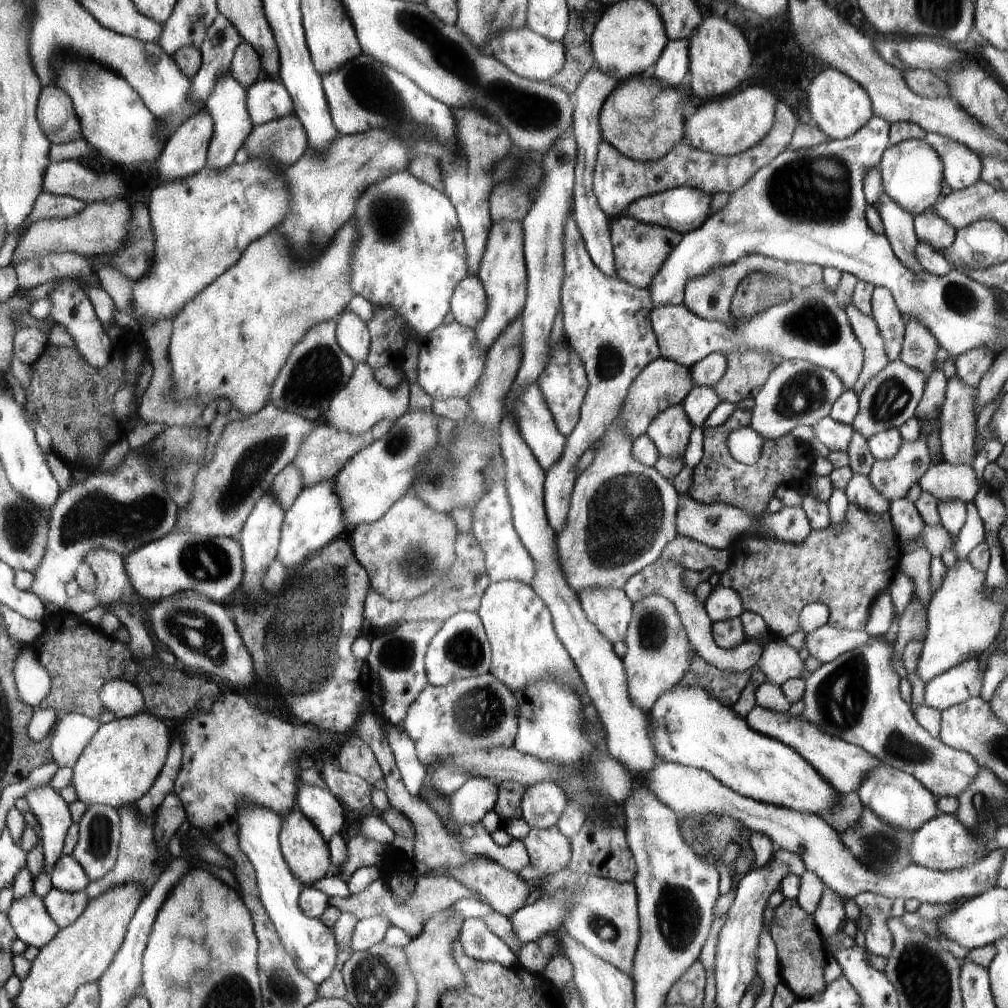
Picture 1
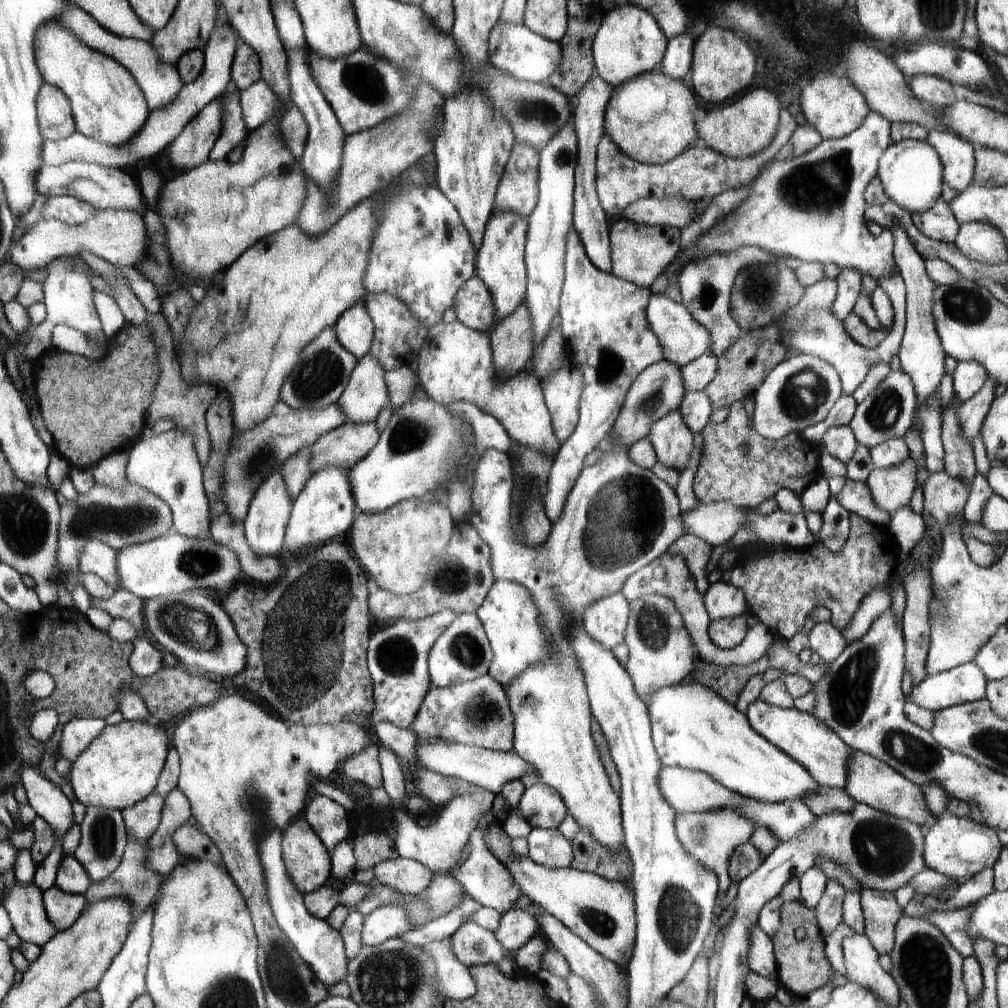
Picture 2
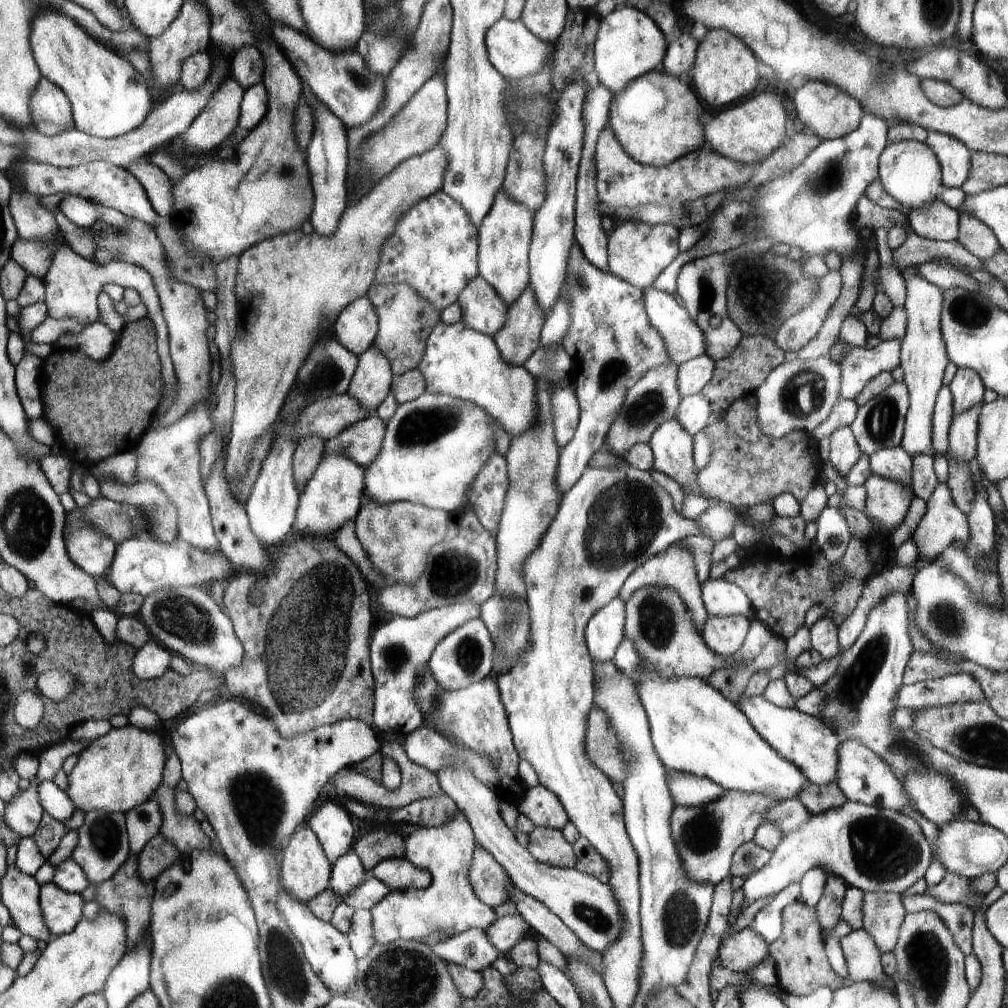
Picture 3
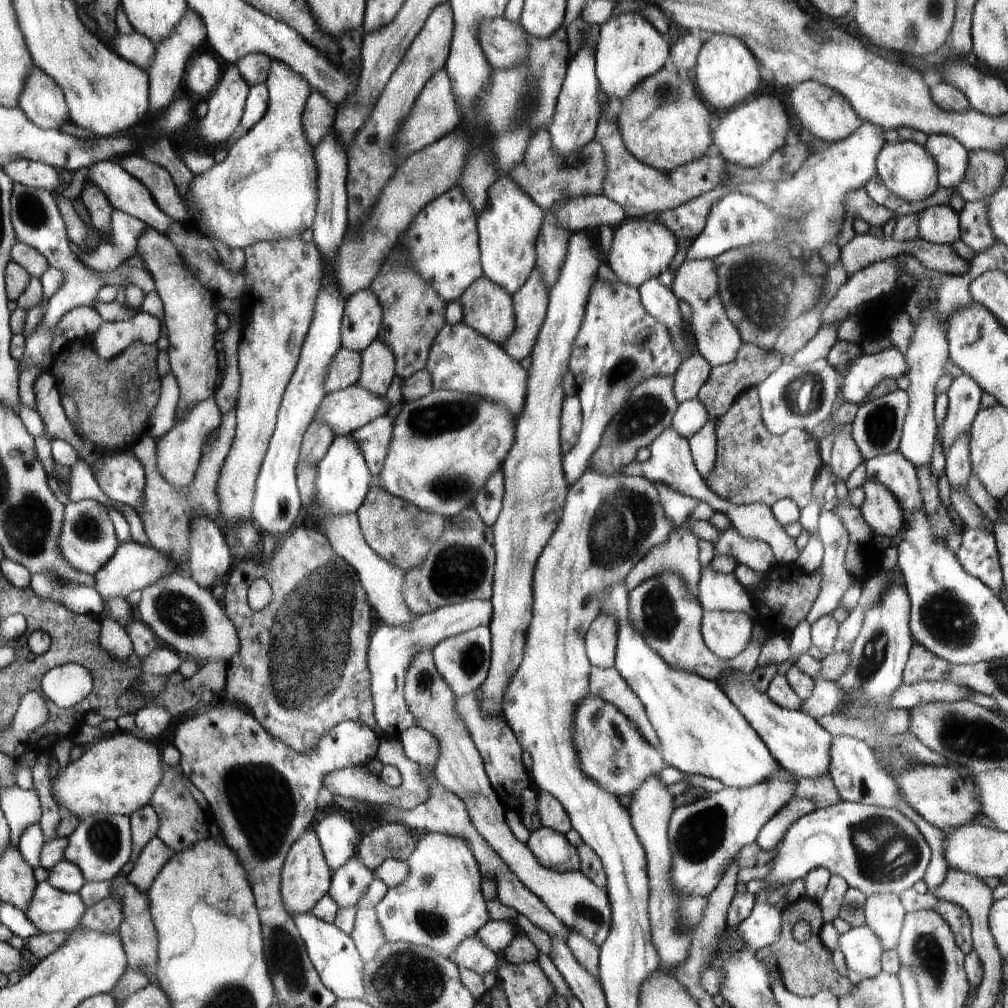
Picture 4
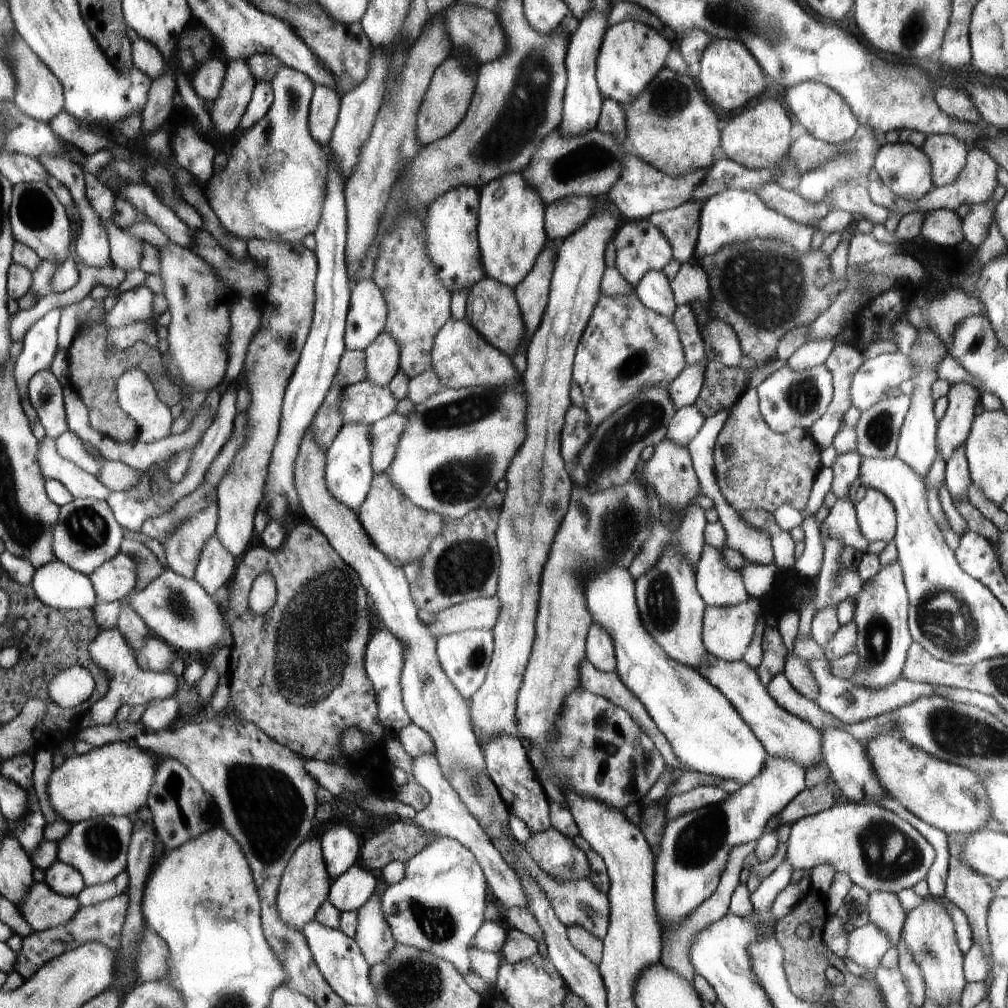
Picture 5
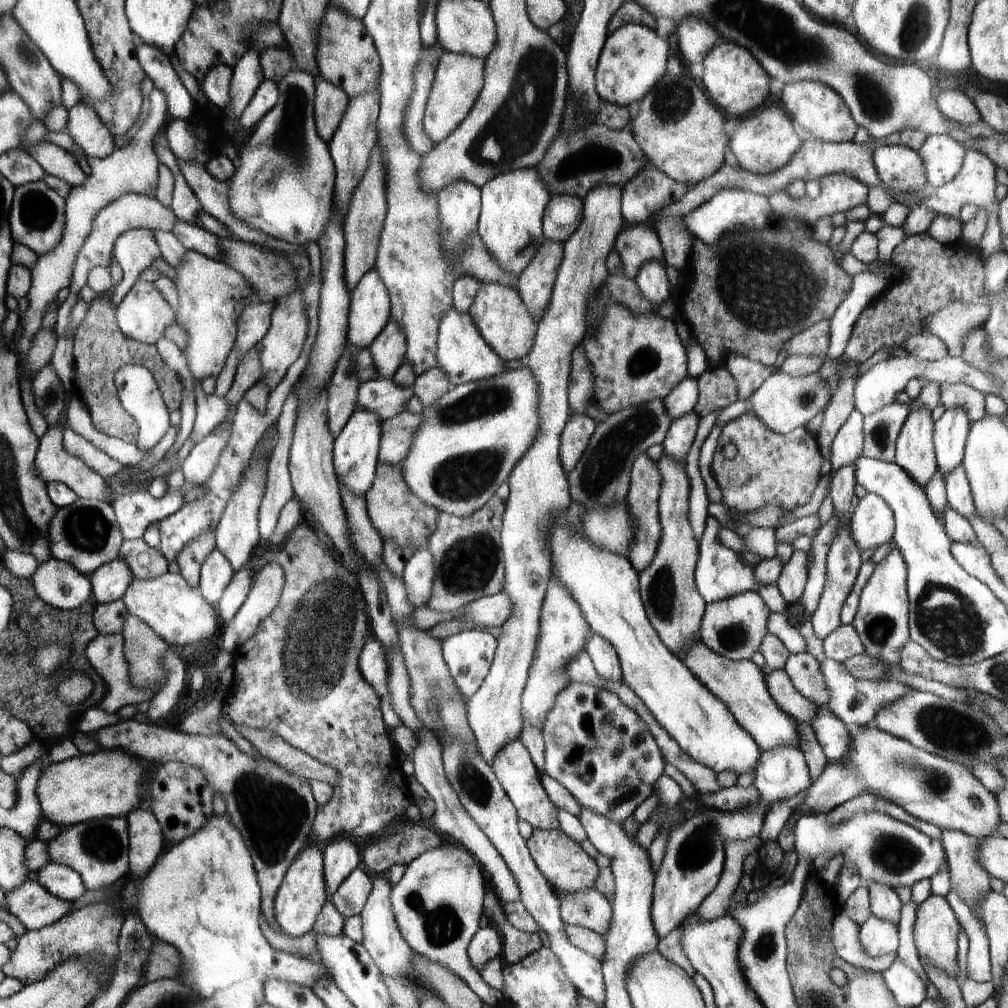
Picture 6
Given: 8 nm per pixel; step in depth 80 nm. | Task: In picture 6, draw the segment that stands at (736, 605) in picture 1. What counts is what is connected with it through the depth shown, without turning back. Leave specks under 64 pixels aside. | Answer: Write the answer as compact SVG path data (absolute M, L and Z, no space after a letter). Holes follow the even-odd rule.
M708 515L702 538L699 539L699 560L698 567L695 569L695 582L698 585L698 591L706 603L718 602L725 598L736 596L741 592L756 591L765 597L767 605L775 613L786 613L788 604L782 598L778 587L772 583L769 585L758 582L755 577L755 566L747 564L740 558L740 555L731 548L724 546L718 536L721 524L713 516Z

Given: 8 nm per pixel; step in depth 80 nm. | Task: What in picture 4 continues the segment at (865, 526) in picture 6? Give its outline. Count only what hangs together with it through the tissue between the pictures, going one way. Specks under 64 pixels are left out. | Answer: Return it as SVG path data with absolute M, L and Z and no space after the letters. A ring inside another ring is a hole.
M867 480L861 487L865 499L859 506L859 511L872 538L887 536L892 539L901 532L904 520L904 510L898 498L879 482Z

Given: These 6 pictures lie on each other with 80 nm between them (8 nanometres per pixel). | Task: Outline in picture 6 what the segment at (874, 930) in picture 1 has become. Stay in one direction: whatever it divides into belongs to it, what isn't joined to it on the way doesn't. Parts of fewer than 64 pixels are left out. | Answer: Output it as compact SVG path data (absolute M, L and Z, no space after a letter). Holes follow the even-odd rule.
M876 881L865 885L869 890L871 912L880 918L895 922L898 926L903 905L898 893L891 886Z

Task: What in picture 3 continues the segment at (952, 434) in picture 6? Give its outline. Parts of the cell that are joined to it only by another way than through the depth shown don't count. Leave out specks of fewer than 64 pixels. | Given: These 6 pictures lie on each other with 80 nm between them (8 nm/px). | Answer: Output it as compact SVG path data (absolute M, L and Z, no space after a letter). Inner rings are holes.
M959 368L948 386L952 395L953 418L980 405L986 387L975 370Z

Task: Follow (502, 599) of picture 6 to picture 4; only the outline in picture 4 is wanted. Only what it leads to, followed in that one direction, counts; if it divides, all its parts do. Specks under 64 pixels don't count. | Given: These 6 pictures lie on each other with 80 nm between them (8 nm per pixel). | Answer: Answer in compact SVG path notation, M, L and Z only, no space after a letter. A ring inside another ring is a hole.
M472 599L446 605L431 613L420 615L409 625L391 627L385 624L376 630L371 638L368 662L372 673L377 732L382 737L400 739L411 726L418 725L418 719L411 713L405 696L406 676L414 658L424 649L432 650L445 638L459 635L476 627L489 627L493 614L491 600Z

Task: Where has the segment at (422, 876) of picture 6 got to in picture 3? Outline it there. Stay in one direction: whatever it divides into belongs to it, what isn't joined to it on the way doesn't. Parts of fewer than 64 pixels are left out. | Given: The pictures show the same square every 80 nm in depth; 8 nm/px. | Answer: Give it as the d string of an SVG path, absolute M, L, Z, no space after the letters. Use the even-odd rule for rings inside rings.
M459 810L448 824L427 829L420 827L404 840L406 858L416 868L428 872L430 881L423 889L410 887L390 891L371 908L376 944L404 939L431 945L438 943L432 934L442 934L441 941L445 941L468 929L484 931L498 920L493 908L476 896L469 879L476 842L471 823L462 811Z

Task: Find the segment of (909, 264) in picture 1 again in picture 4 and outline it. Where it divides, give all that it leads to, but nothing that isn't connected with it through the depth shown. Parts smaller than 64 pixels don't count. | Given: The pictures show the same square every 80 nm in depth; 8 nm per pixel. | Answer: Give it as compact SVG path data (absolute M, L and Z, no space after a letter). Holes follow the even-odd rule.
M933 305L921 306L919 320L914 323L915 331L909 347L903 355L907 362L907 377L910 385L907 393L910 395L910 408L907 410L906 424L903 425L902 440L899 450L915 467L928 465L933 455L933 446L937 441L939 428L935 419L936 383L943 375L943 364L949 359L947 338L941 331L938 319L935 317Z

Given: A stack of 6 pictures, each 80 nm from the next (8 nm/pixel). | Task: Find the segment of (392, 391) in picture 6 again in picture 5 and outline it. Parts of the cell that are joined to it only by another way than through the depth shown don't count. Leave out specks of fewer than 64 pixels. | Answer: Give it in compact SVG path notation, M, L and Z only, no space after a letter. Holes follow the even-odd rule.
M368 379L346 385L341 392L341 415L344 425L373 425L394 413L398 401L390 385L380 386Z

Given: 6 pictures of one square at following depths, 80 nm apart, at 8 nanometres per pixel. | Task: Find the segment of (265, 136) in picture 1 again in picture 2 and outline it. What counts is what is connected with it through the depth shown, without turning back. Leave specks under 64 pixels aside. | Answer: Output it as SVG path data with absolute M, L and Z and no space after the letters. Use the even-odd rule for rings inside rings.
M296 106L290 107L279 120L281 128L281 138L295 155L295 159L300 162L303 155L309 128L305 121L304 115Z

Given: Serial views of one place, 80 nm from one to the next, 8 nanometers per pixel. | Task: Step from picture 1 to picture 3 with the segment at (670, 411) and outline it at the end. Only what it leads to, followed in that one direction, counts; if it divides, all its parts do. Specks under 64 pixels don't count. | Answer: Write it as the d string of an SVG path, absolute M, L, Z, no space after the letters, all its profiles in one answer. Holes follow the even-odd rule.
M678 417L666 421L655 430L650 442L652 449L654 464L652 470L664 472L666 476L674 478L681 487L687 487L690 493L699 494L699 484L697 483L697 470L693 459L693 436L684 430L684 427L679 423Z

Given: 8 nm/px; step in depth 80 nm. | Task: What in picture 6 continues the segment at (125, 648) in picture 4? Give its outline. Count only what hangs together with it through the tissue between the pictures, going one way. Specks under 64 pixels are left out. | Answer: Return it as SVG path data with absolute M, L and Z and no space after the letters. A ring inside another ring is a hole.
M97 634L94 640L91 640L85 650L87 659L91 662L94 670L103 678L106 684L106 695L100 702L100 707L107 713L118 713L118 710L127 705L137 706L145 700L150 701L157 690L143 689L132 684L129 675L129 664L125 659L123 636L121 634Z

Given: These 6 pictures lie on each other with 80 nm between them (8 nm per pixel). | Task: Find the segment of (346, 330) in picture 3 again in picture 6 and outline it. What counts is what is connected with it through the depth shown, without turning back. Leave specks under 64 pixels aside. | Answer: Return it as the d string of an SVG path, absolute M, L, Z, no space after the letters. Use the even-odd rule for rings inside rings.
M375 268L362 278L350 294L347 311L347 346L369 347L390 324L390 291Z

